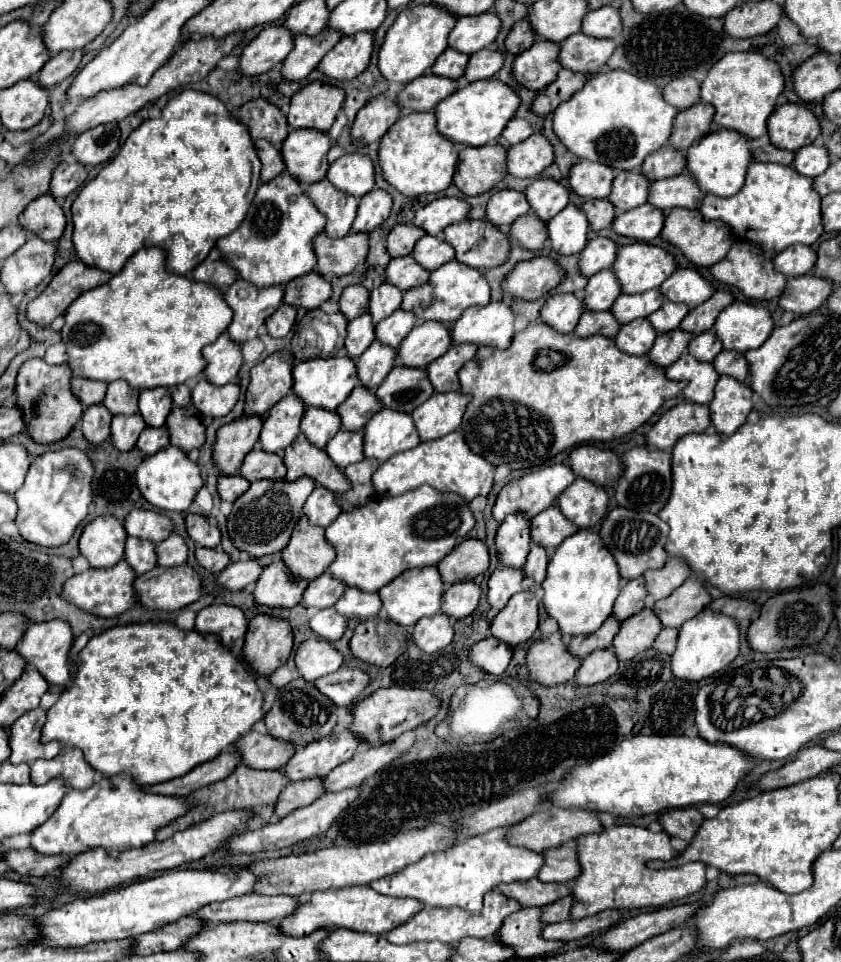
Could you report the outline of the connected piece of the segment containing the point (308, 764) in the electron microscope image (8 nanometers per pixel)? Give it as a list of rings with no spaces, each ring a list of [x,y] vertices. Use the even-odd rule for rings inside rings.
[[[342,730],[334,734],[334,738],[326,736],[312,744],[300,746],[292,760],[282,770],[288,774],[290,780],[326,776],[332,768],[348,762],[354,756],[360,742],[362,742],[360,736]]]

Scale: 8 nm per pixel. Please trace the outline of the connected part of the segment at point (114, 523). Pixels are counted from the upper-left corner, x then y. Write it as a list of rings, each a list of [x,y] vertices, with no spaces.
[[[114,516],[94,518],[80,536],[80,552],[88,558],[92,568],[116,566],[124,556],[126,538],[128,534],[124,532],[122,520]]]

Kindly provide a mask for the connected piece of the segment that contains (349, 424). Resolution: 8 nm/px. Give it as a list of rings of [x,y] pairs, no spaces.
[[[356,386],[352,390],[352,394],[346,398],[346,402],[342,402],[338,406],[336,412],[340,412],[342,418],[342,428],[356,432],[362,430],[364,424],[378,412],[382,410],[382,404],[376,400],[376,394],[370,392],[364,386]]]

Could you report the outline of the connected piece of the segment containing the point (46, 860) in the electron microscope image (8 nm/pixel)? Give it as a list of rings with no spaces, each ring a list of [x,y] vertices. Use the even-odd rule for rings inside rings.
[[[30,848],[10,850],[4,854],[10,868],[22,876],[48,876],[60,872],[60,864],[68,864],[68,856],[36,856]]]

